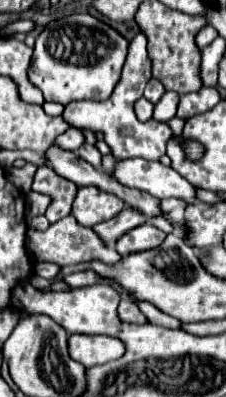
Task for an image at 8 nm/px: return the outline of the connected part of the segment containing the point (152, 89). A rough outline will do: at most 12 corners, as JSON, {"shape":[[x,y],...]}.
{"shape":[[150,79],[144,97],[148,101],[158,101],[166,93],[160,81]]}

